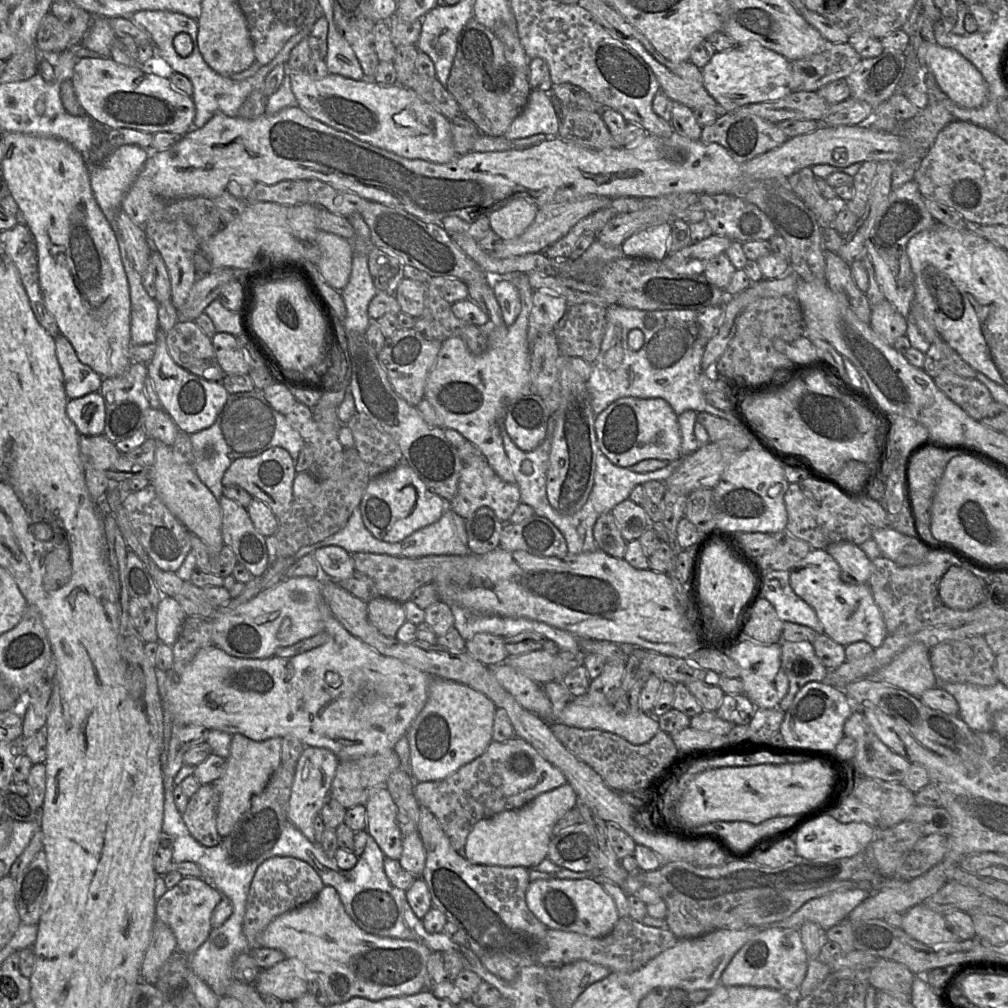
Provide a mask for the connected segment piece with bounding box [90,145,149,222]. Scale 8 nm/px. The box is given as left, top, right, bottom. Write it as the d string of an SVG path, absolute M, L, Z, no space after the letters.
M134 145L116 148L107 159L90 166L93 194L107 219L112 221L137 175L149 157L149 151Z

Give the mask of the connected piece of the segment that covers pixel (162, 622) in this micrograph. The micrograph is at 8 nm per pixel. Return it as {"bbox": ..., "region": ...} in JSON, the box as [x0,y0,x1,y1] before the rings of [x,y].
{"bbox":[155,597,188,647],"region":[[[163,597],[155,609],[158,641],[172,647],[188,617],[173,598]]]}

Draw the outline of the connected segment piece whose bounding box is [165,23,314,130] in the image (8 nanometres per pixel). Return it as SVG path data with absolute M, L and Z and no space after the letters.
M314 23L311 27L303 27L298 31L280 50L280 52L275 56L275 58L267 65L261 66L251 77L243 80L234 80L228 77L224 77L217 72L215 72L208 64L204 61L203 57L200 55L198 46L193 50L193 46L189 46L190 53L187 56L178 55L177 51L171 49L170 52L165 52L166 60L168 65L174 72L188 77L193 84L193 93L191 95L192 100L195 104L195 117L193 130L202 127L216 112L219 111L227 116L234 117L241 105L245 102L249 94L257 88L261 88L266 76L276 68L280 63L288 60L292 49L304 40L310 33Z

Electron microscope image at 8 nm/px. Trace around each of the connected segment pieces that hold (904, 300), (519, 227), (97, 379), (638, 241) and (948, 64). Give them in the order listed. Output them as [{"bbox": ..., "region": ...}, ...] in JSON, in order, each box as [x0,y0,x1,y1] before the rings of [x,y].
[{"bbox":[866,179,944,316],"region":[[[913,179],[894,190],[886,207],[875,222],[866,241],[866,254],[873,265],[875,278],[887,300],[899,313],[908,316],[915,303],[914,277],[910,268],[906,248],[916,234],[944,225],[935,220],[928,211],[917,182]]]},{"bbox":[487,199,537,242],"region":[[[515,199],[487,217],[491,230],[506,242],[524,233],[534,220],[537,210],[533,203]]]},{"bbox":[55,337,103,398],"region":[[[55,337],[55,349],[64,377],[65,392],[68,398],[79,398],[99,391],[103,377],[88,365],[82,363],[67,337]]]},{"bbox":[621,223,669,260],"region":[[[669,223],[636,232],[621,244],[623,255],[630,258],[662,260],[669,252]]]},{"bbox":[926,44,988,108],"region":[[[931,44],[926,50],[926,70],[934,76],[941,93],[963,108],[982,106],[988,87],[981,72],[957,51]]]}]

